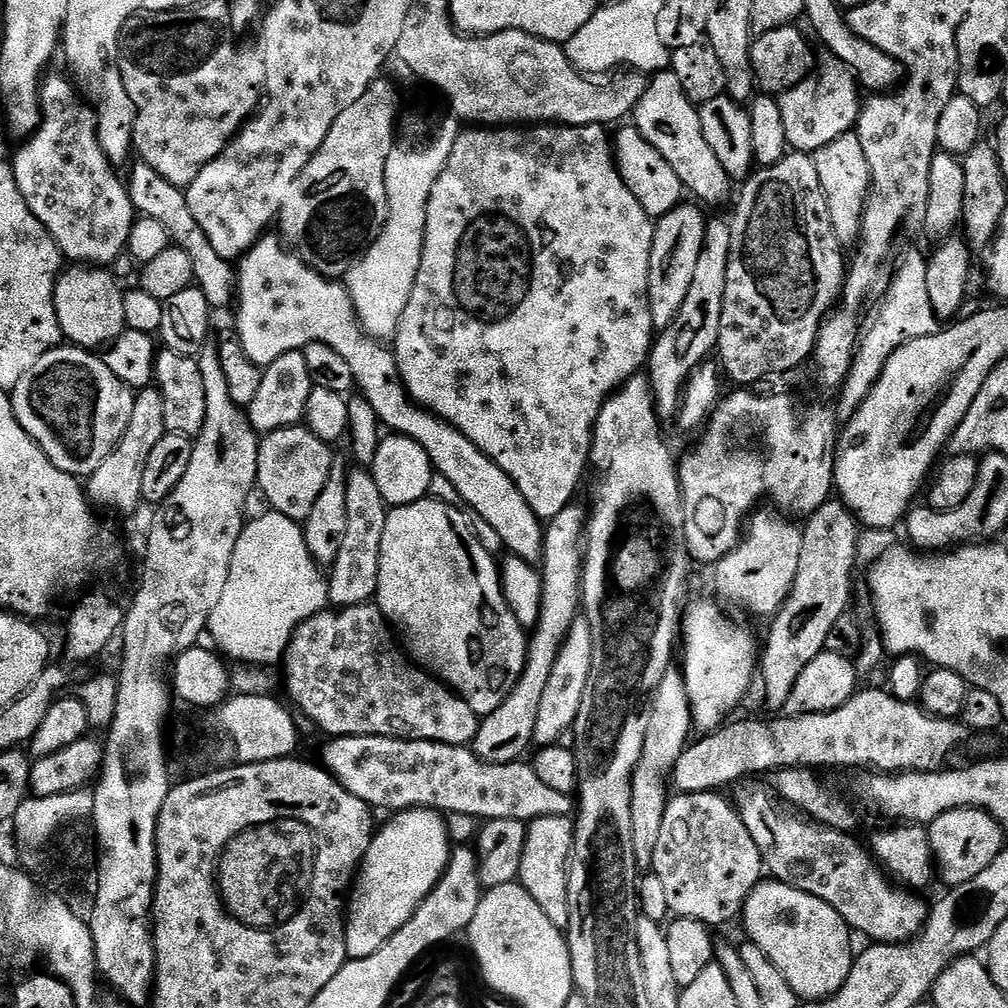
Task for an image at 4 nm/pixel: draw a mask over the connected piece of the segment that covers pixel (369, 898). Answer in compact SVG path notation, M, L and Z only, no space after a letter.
M409 808L395 813L391 819L381 832L379 829L373 835L346 900L344 933L349 960L370 958L370 954L380 949L398 930L402 930L402 926L410 922L420 903L436 889L436 884L448 865L450 828L449 825L444 825L445 817L441 813L430 808Z

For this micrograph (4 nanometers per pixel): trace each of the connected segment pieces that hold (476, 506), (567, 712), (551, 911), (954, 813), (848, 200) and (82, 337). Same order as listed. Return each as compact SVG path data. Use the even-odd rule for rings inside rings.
M265 234L238 261L238 267L234 272L235 308L235 339L239 340L246 358L250 358L250 362L254 362L257 368L263 370L274 363L282 354L299 352L308 348L311 344L321 344L322 346L328 346L330 350L334 350L334 354L338 354L346 362L346 366L350 368L355 391L367 402L370 410L374 410L377 421L385 429L390 428L388 430L391 430L395 435L412 439L418 446L424 448L426 454L429 455L433 469L438 473L439 479L450 482L450 486L454 486L454 490L459 494L461 501L465 505L468 503L485 520L483 523L498 534L503 547L511 555L520 556L523 560L533 562L541 559L544 551L544 528L540 518L533 515L529 510L528 504L522 498L518 488L514 486L512 480L490 457L482 454L482 450L478 450L478 446L474 446L474 442L470 442L470 438L466 438L451 424L433 416L430 412L413 403L404 387L404 380L401 378L396 365L395 355L389 349L387 352L384 349L387 347L383 343L373 340L365 332L356 316L348 289L343 283L332 278L319 276L295 252L282 246L279 235Z
M577 618L568 631L560 657L556 659L554 670L550 674L550 682L542 694L542 706L538 706L538 720L534 726L533 741L537 745L547 746L557 743L564 731L571 729L578 718L578 710L582 710L582 698L586 694L588 679L592 677L592 630L588 621Z
M567 816L540 818L528 824L526 850L522 850L522 866L518 882L542 906L542 914L561 930L568 927L568 862L572 858L574 824Z
M959 808L942 814L927 825L928 842L937 865L944 867L945 885L970 882L974 874L982 874L1006 846L1006 834L996 819L980 808Z
M854 134L838 137L815 153L818 182L824 191L828 207L828 223L841 241L855 241L860 234L860 218L864 214L864 202L870 191L868 163L862 154L858 138Z
M72 266L57 276L52 295L54 310L58 314L60 335L69 345L104 350L126 330L125 289L108 272L111 271L100 266Z

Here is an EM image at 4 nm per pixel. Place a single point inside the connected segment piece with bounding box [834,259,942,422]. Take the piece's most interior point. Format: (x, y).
(905, 313)

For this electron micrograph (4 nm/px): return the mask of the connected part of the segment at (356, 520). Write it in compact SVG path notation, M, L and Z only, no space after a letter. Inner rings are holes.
M349 471L348 485L346 485L346 535L342 538L338 558L331 564L326 576L328 603L333 609L353 608L359 604L369 603L375 597L378 586L378 566L382 554L382 530L386 530L389 511L382 496L378 494L370 472Z

